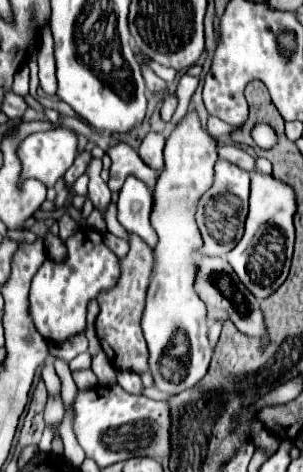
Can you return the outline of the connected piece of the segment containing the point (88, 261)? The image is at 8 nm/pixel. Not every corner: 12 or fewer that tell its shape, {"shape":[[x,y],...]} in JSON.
{"shape":[[91,230],[67,240],[31,282],[45,340],[85,330],[89,300],[119,280],[119,258]]}

